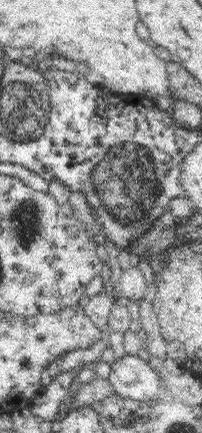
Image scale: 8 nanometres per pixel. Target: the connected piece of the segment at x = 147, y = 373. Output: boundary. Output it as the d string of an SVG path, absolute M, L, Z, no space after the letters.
M127 356L113 362L107 380L113 387L113 393L125 399L142 401L162 394L158 376L149 367L147 359L141 356Z

